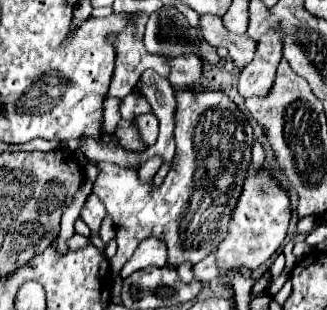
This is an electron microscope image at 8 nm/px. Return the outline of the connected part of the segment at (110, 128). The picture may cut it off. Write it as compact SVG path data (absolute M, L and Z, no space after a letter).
M109 98L105 100L105 132L113 134L117 124L121 120L121 114L119 114L119 100L115 98Z

